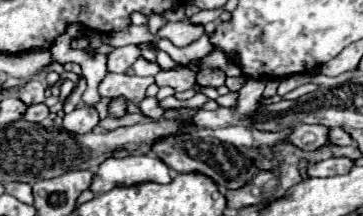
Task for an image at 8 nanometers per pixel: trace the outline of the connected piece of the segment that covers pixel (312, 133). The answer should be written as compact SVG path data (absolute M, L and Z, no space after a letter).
M297 125L293 127L289 143L293 143L303 151L313 151L325 145L327 137L329 137L329 127L325 125Z

